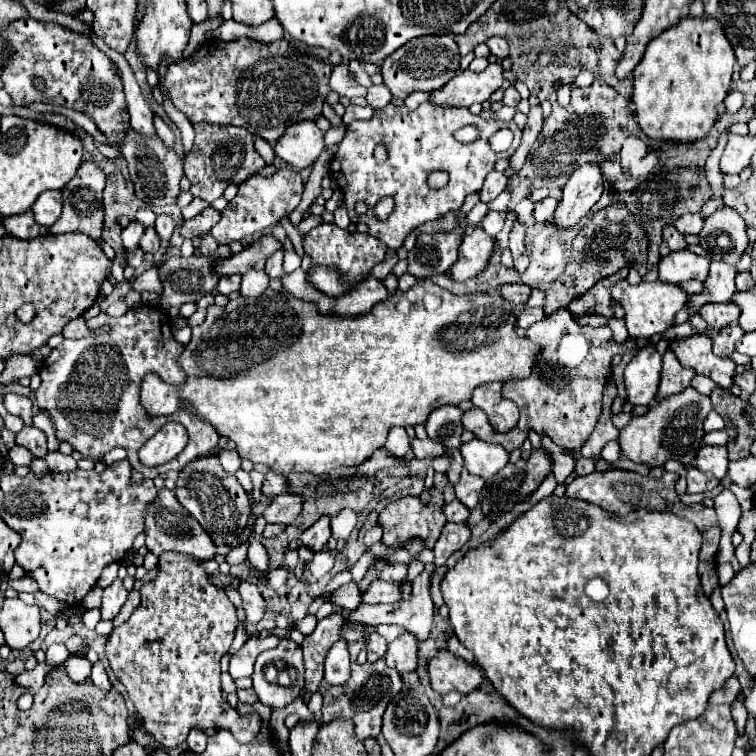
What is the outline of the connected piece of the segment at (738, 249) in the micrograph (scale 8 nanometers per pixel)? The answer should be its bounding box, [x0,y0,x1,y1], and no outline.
[699,206,747,266]

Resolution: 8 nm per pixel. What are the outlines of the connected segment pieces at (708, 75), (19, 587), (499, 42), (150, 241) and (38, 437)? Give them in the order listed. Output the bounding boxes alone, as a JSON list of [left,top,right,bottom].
[[631,16,735,142],[11,578,39,594],[487,36,509,60],[139,226,161,254],[17,426,47,458]]

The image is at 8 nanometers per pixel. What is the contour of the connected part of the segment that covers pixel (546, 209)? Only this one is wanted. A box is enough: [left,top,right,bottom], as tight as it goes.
[535,198,557,222]

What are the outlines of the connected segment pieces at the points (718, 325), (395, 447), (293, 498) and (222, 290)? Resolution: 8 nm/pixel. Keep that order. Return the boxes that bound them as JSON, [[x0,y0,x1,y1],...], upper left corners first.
[[699,302,739,330],[385,426,414,461],[263,494,303,524],[217,274,241,294]]

